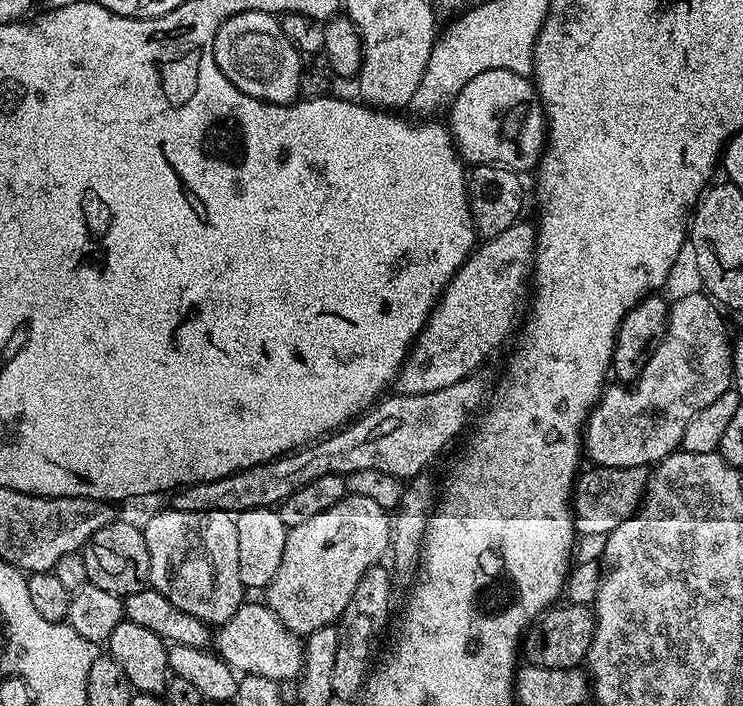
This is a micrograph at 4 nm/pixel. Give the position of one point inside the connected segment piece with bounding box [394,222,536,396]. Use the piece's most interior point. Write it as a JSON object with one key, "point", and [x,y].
{"point":[477,310]}

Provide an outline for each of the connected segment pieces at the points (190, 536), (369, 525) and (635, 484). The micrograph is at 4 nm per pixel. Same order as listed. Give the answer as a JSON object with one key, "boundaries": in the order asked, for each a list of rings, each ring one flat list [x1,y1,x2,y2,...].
{"boundaries":[[[165,510,142,524,150,550,150,584,170,598,178,610,194,614,210,626,225,624,245,603,246,589,238,574,238,530,233,513]],[[351,494,322,514,314,514,302,526,289,528,282,566,278,566,278,574,266,589,268,607,301,638,327,624,335,625,368,568,379,565,389,555,393,531,389,513,378,502]],[[626,466,625,468,589,467,581,471,576,478,576,487,572,489,572,517,576,520,579,535,604,534,608,536,626,518,630,518,640,509,644,494,648,491,648,468]]]}

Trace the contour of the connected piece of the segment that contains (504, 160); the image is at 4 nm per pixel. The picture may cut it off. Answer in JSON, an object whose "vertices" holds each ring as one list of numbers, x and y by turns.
{"vertices":[[486,70,486,74,478,74,462,86,447,112,452,142,461,160,469,165,497,164,524,174,527,168,529,171,539,164,546,143,546,121,544,106,529,77,510,70]]}

